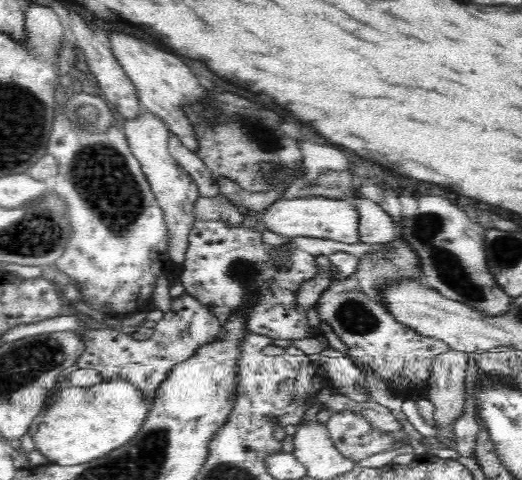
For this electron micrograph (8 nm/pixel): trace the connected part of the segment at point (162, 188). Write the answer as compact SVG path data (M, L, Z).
M144 111L132 120L126 120L122 129L126 134L126 142L130 146L130 152L140 162L140 167L150 184L154 198L164 210L164 219L170 233L168 243L168 255L172 262L181 266L185 262L186 251L189 247L189 236L194 227L194 205L198 194L198 186L189 177L188 172L176 162L168 149L170 129L158 116Z

